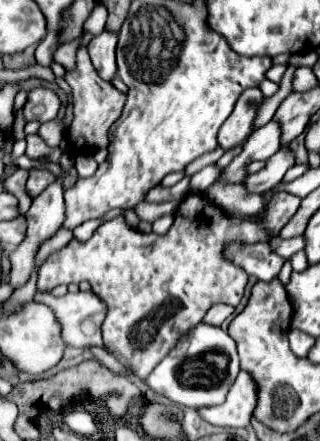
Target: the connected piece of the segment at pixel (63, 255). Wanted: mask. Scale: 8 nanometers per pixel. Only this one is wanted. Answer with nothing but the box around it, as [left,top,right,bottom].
[37,192,301,378]

